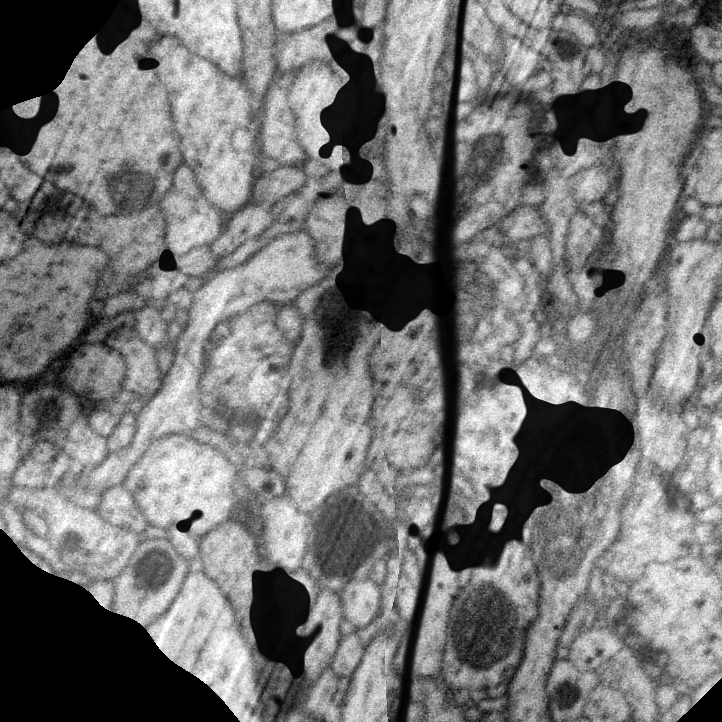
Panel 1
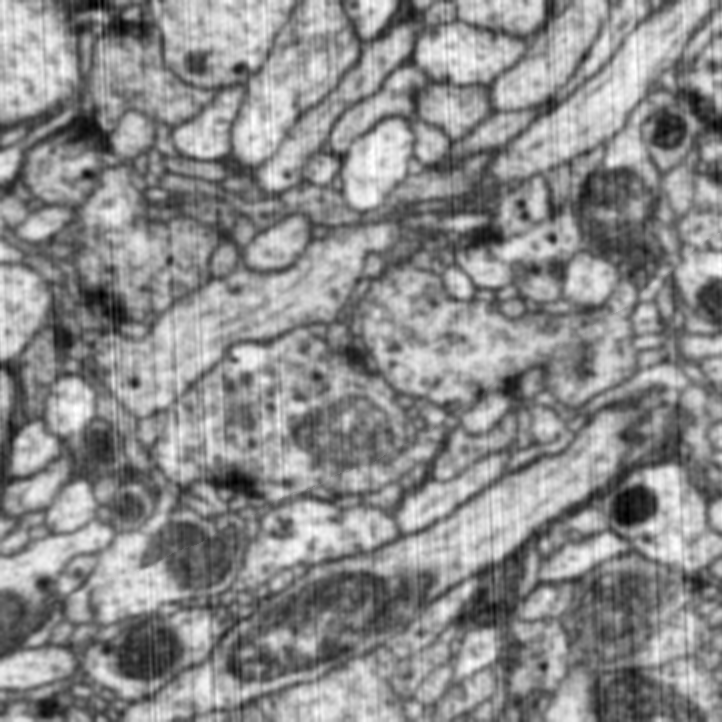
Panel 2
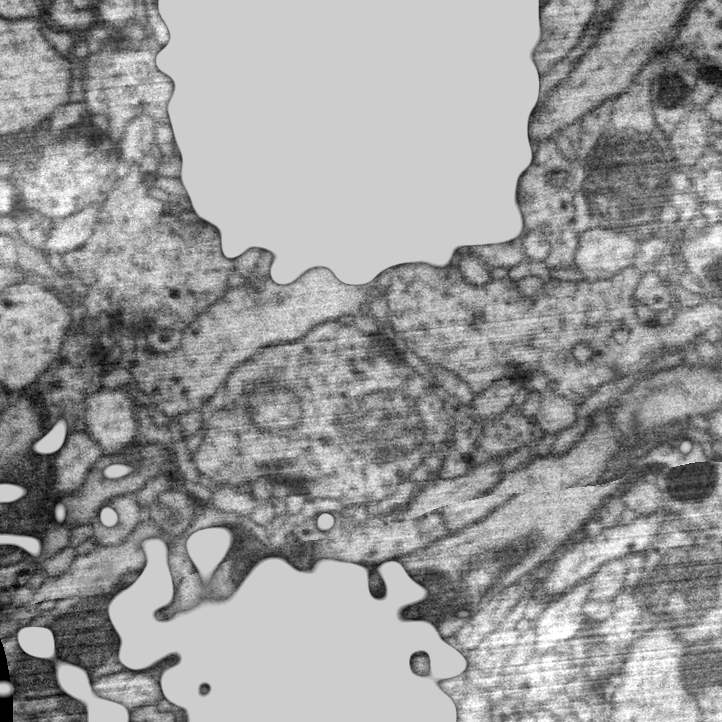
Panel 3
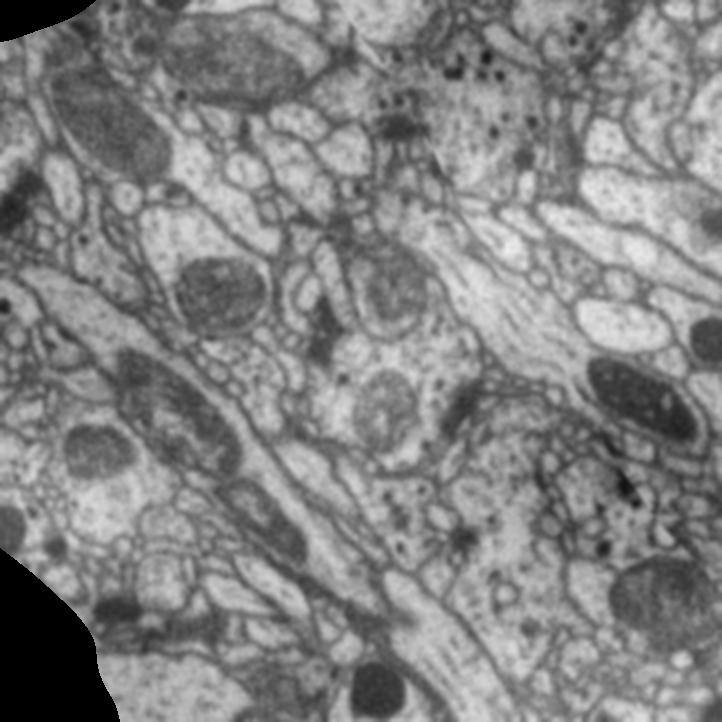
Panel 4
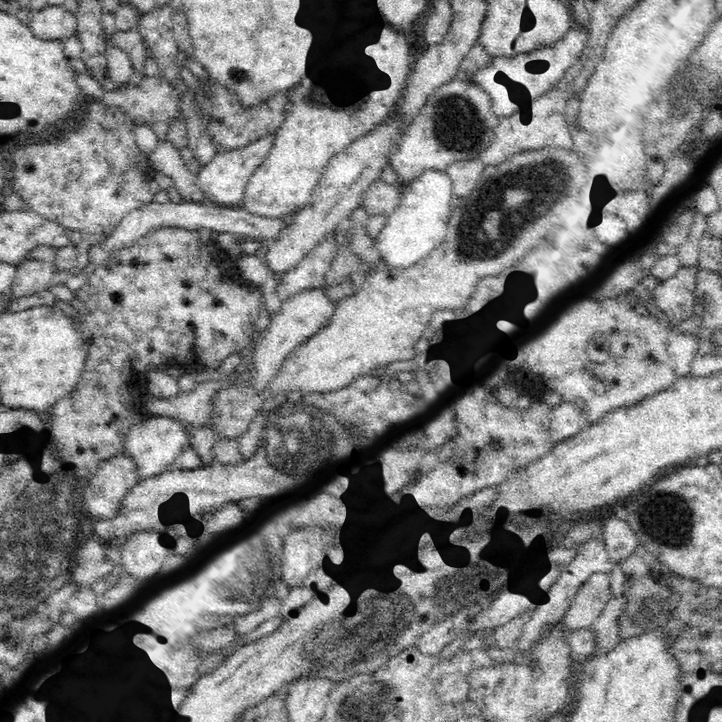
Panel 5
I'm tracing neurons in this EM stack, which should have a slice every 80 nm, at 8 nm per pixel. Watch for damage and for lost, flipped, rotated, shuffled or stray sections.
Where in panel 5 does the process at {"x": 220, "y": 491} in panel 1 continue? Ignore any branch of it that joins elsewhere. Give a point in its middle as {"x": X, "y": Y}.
{"x": 32, "y": 357}

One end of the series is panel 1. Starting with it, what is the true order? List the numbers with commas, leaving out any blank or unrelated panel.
1, 2, 3, 4, 5

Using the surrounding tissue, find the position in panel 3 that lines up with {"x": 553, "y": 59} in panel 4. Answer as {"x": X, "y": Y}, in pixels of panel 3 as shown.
{"x": 106, "y": 179}

